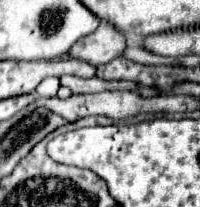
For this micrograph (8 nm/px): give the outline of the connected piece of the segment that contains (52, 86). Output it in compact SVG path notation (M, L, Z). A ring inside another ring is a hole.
M45 78L45 80L35 88L35 92L37 92L39 96L55 96L57 90L59 90L59 78Z

